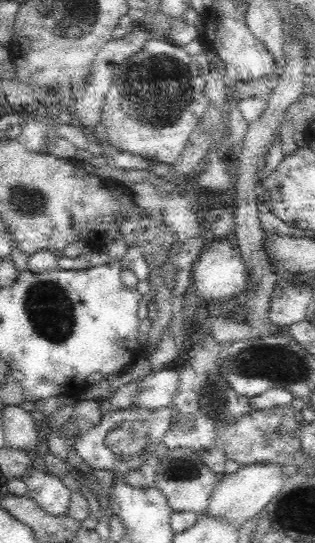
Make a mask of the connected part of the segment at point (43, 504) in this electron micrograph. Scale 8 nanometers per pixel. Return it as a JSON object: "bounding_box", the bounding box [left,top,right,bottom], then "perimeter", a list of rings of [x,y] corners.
{"bounding_box":[21,466,71,516],"perimeter":[[[33,466],[24,471],[21,479],[26,483],[27,496],[36,502],[38,508],[52,516],[66,513],[70,504],[71,490],[64,485],[62,479]]]}

